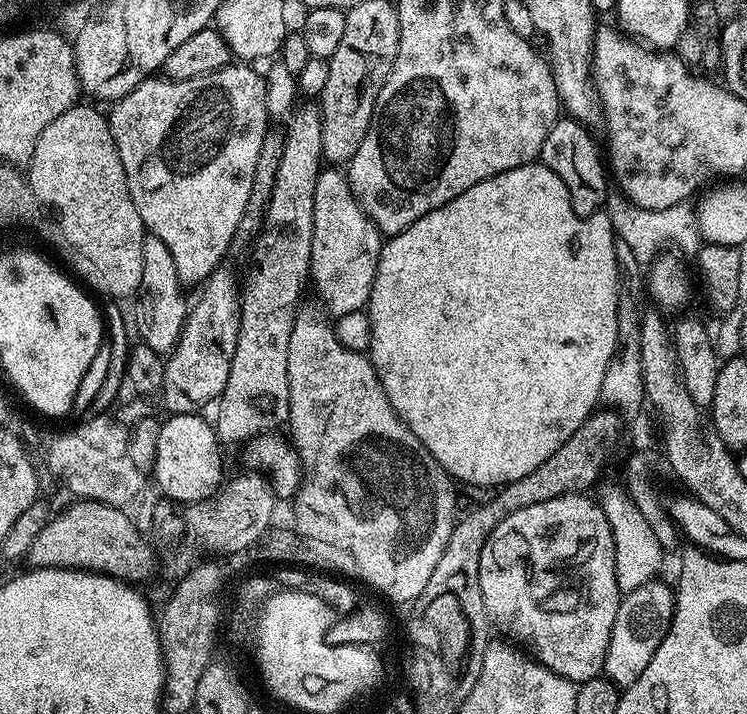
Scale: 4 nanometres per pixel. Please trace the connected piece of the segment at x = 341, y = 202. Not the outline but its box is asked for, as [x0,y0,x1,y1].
[310,167,382,317]

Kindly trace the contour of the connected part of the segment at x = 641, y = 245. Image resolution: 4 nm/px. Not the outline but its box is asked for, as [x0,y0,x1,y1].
[604,190,702,266]

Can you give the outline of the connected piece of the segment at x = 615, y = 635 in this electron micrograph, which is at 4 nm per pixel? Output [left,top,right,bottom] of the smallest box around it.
[603,579,676,690]

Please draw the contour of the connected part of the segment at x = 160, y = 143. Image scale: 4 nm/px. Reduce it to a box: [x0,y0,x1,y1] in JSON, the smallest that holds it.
[107,62,270,286]

